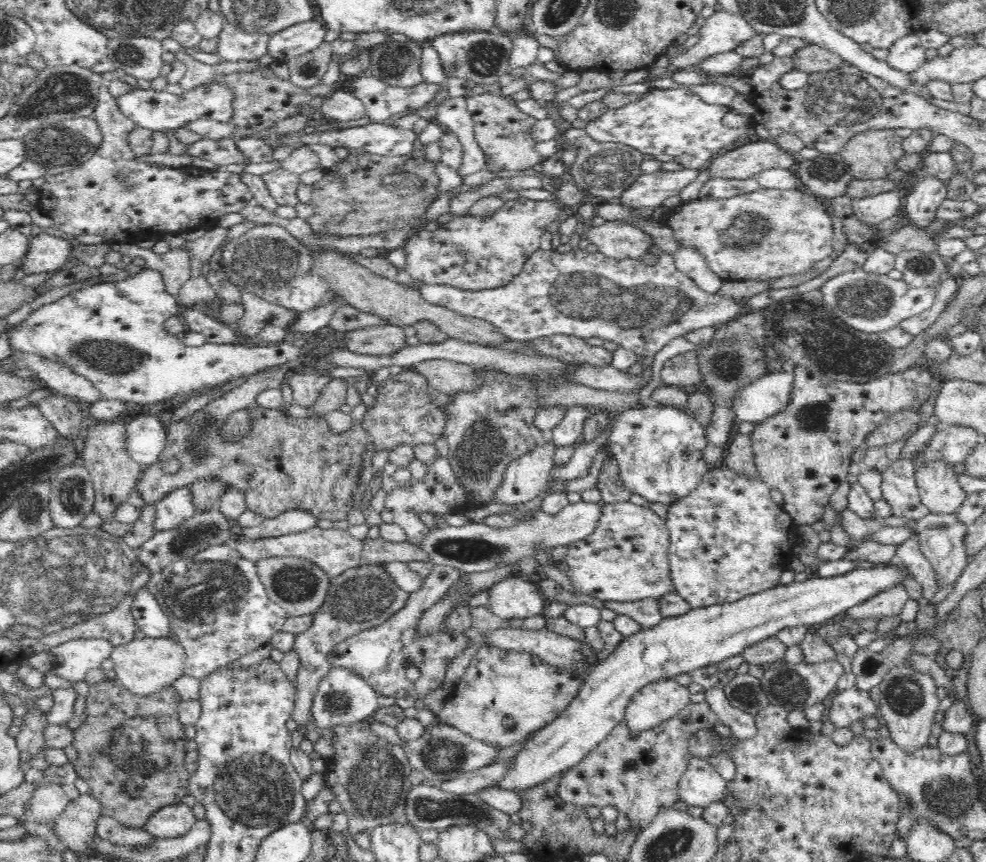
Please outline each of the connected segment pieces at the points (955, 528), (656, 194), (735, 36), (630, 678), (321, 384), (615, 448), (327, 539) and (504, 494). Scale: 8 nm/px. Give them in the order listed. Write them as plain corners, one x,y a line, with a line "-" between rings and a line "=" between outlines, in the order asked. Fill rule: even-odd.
932,514
919,518
916,521
918,540
920,549
924,556
931,562
934,569
937,588
944,590
948,586
952,586
966,568
966,553
963,545
965,535
965,525
958,522
955,514
=
684,168
674,172
658,170
652,174
643,173
624,190
620,197
621,204
631,209
658,209
663,207
666,198
678,196
682,188
698,178
698,174
699,170
=
721,10
705,19
705,22
700,25
698,35
700,40
694,46
672,58
670,63
676,67
676,70
690,70
692,66
708,56
734,51
740,44
764,34
752,27
742,15
=
889,562
872,568
858,567
844,576
792,581
769,591
745,596
736,603
690,609
680,616
663,618
657,625
625,637
608,657
590,670
579,694
565,713
536,730
522,750
505,762
503,777
495,782
494,788
519,793
530,791
530,788
538,787
538,784
582,762
618,723
625,721
625,708
644,686
663,678
690,674
710,664
727,662
729,658
743,654
754,643
777,635
783,628
817,625
839,618
848,608
905,579
906,573
=
317,370
315,372
290,371
286,376
286,381
293,392
293,403
307,408
319,397
331,379
=
658,404
626,409
613,422
607,441
610,442
610,457
618,464
619,479
624,488
650,503
677,503
714,468
704,457
708,443
705,427
676,407
=
314,526
302,532
260,538
258,540
234,539
234,548
241,554
244,560
256,563
258,560
272,557
293,556
310,562
316,567
320,567
330,579
335,579
349,568
356,568
362,565
363,540
352,537
347,529
321,528
=
550,434
544,437
546,437
546,440
542,444
531,449
524,456
520,456
508,466
501,480
501,487
496,491
496,496
494,496
495,500
513,505
520,504
520,502
525,503
532,501
546,488
550,471
555,468
554,452
556,452
557,446

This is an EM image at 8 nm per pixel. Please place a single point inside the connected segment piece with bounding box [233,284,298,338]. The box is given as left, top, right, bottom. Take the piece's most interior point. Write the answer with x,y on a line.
258,312

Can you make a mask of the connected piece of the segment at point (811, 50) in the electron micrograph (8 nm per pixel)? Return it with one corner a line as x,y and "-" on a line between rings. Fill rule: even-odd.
817,44
798,48
792,53
791,59
795,69
805,73
829,71
840,66
850,68
851,65
839,54

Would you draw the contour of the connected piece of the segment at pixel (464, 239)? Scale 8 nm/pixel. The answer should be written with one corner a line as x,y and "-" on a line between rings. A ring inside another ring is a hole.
551,198
550,200
516,200
504,201
498,211
488,217
464,216
448,222
434,231
422,228
416,232
402,247
406,254
405,270
414,280
422,280
425,284
447,284
466,290
486,290
508,284
526,264
526,260
541,249
541,236
547,232
547,227
559,219
558,214
566,206

